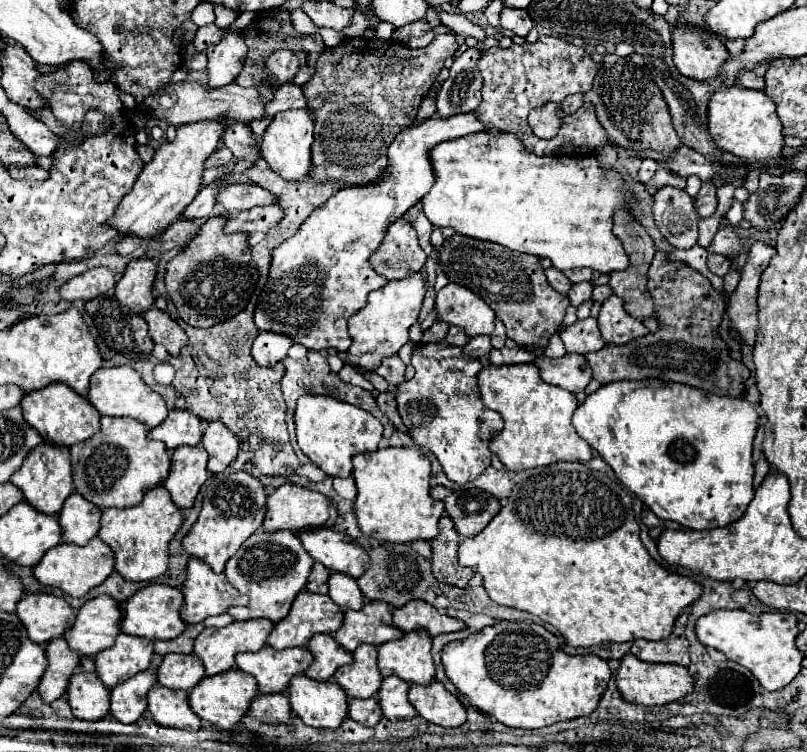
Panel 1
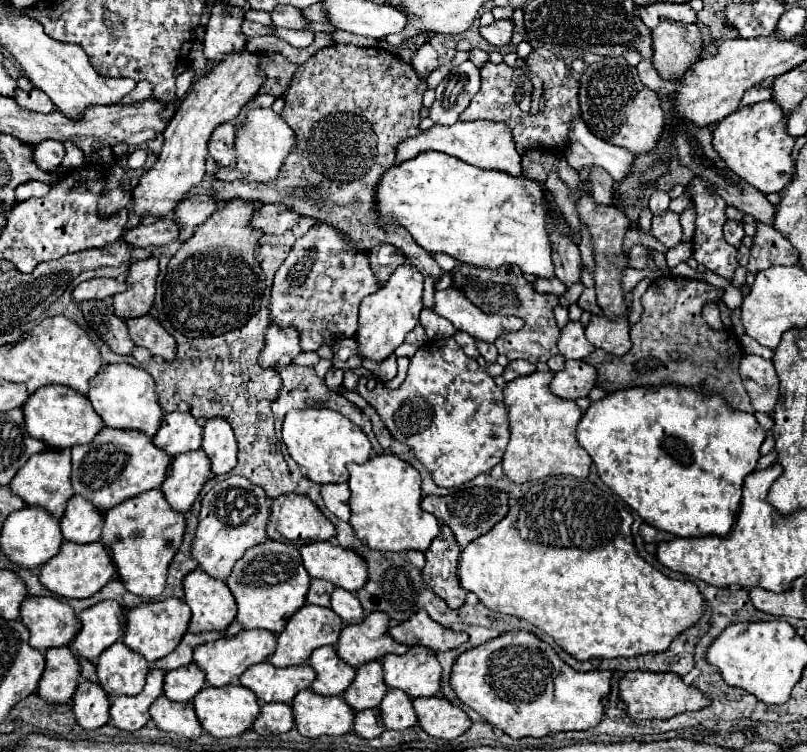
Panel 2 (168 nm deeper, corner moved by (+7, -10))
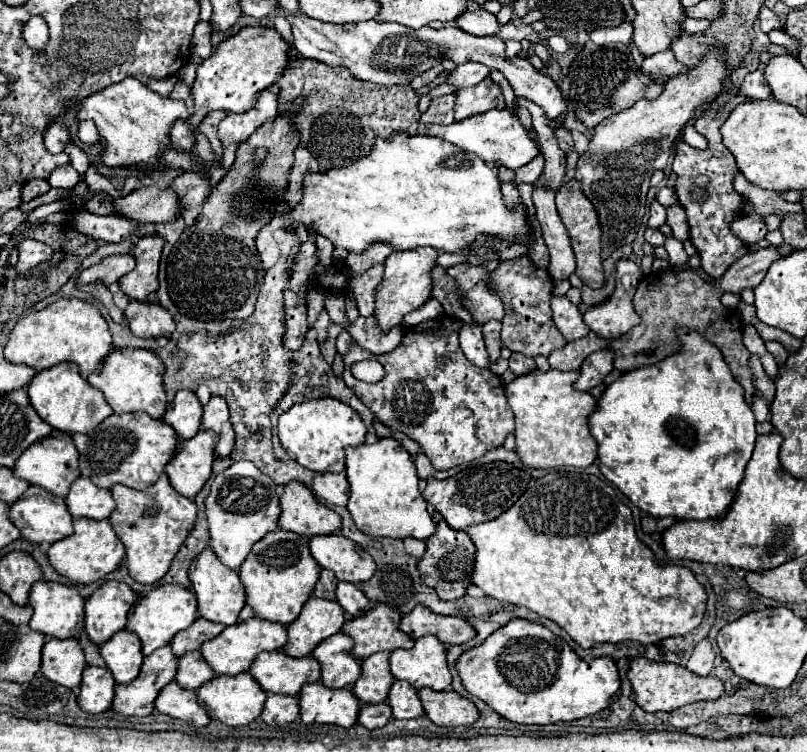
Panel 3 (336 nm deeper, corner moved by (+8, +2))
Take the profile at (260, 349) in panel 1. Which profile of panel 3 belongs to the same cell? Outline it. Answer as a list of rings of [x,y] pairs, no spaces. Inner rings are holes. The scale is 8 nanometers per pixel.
[[[290,289],[284,291],[284,313],[286,313],[286,321],[284,321],[284,347],[290,351],[298,351],[302,347],[304,335],[308,331],[306,325],[306,301],[296,297],[296,293],[292,293]]]

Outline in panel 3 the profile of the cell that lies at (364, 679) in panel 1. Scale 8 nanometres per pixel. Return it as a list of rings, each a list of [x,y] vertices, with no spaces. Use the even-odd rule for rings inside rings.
[[[374,653],[362,661],[362,675],[354,683],[352,691],[362,703],[382,703],[394,683],[388,663],[390,653]]]

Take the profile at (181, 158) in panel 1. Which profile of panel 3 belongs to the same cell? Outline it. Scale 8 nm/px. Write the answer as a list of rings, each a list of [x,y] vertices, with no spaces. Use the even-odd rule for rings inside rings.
[[[244,27],[240,33],[224,39],[216,51],[198,65],[198,75],[192,83],[192,109],[186,121],[176,119],[170,129],[172,147],[184,153],[190,153],[194,147],[194,135],[198,131],[200,121],[206,113],[214,109],[224,109],[232,113],[246,111],[252,101],[256,101],[256,93],[268,89],[276,83],[278,75],[288,65],[288,43],[280,37],[276,29],[266,27]]]

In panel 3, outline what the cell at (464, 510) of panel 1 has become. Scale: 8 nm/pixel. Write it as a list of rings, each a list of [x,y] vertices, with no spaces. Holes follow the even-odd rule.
[[[494,461],[490,465],[468,467],[466,471],[460,471],[444,481],[430,477],[426,481],[426,489],[422,491],[422,495],[430,505],[434,505],[440,511],[440,515],[452,529],[464,531],[468,525],[492,521],[508,507],[512,507],[516,503],[516,493],[518,497],[524,493],[528,479],[530,475],[526,471],[516,469],[514,465],[504,461]]]

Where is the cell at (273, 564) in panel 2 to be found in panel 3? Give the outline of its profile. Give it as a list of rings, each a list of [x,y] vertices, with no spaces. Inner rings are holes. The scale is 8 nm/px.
[[[276,529],[252,545],[246,561],[238,569],[238,575],[246,589],[246,605],[254,609],[256,617],[288,625],[298,617],[302,605],[310,599],[320,567],[310,555],[306,537]]]

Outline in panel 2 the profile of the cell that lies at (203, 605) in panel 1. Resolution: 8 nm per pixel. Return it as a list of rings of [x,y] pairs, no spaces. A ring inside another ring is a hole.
[[[195,569],[183,581],[185,603],[189,605],[193,617],[189,623],[189,633],[201,631],[225,631],[235,615],[237,603],[225,581],[209,577],[205,571]]]

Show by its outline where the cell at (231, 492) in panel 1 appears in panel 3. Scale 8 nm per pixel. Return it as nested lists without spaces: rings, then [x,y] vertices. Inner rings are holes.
[[[238,461],[214,477],[210,495],[204,501],[210,525],[208,545],[226,567],[238,571],[250,547],[256,541],[260,541],[266,533],[278,529],[280,517],[278,499],[280,499],[278,485],[250,461]]]

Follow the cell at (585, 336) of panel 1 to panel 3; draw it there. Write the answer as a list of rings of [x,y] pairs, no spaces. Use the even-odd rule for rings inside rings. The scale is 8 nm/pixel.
[[[552,297],[552,319],[566,341],[576,341],[590,331],[582,321],[578,307],[572,305],[566,297]]]

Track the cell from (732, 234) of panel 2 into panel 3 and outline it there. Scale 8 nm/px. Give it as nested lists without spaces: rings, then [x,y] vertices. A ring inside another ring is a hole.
[[[756,213],[754,215],[742,215],[738,219],[734,219],[732,223],[732,233],[742,239],[746,245],[752,245],[760,239],[764,239],[764,235],[768,233],[764,223],[762,223],[762,217],[758,217]]]

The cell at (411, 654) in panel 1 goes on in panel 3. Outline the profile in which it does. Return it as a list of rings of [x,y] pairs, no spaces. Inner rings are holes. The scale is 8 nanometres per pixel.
[[[432,635],[416,639],[412,649],[392,651],[390,669],[396,679],[408,681],[414,689],[430,687],[434,691],[444,691],[452,681],[446,663],[446,647]]]

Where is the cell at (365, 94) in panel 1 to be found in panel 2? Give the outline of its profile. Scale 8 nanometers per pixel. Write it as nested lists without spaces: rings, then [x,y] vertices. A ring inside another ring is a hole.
[[[329,45],[319,49],[305,65],[301,65],[289,85],[289,91],[283,93],[283,113],[281,117],[285,123],[297,133],[297,149],[293,149],[291,157],[285,159],[277,181],[271,183],[257,183],[257,181],[221,181],[215,179],[211,183],[213,201],[223,203],[227,199],[251,199],[261,203],[275,203],[283,201],[291,209],[299,211],[301,215],[319,219],[319,221],[333,221],[333,227],[341,231],[351,243],[357,243],[359,251],[369,251],[377,243],[391,243],[403,251],[409,263],[413,263],[423,277],[433,277],[435,283],[441,279],[443,271],[435,263],[433,255],[421,249],[403,227],[397,225],[377,225],[375,215],[375,185],[383,171],[387,171],[395,163],[395,149],[401,141],[409,137],[417,137],[419,129],[419,111],[423,107],[423,93],[427,91],[427,83],[417,77],[411,65],[397,61],[385,49],[365,49],[355,45]]]

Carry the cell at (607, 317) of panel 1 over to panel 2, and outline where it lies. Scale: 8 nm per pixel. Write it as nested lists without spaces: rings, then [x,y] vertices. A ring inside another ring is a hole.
[[[593,315],[585,327],[585,337],[599,349],[605,349],[613,355],[625,355],[631,349],[629,339],[629,319],[617,317],[607,319],[603,315]]]

